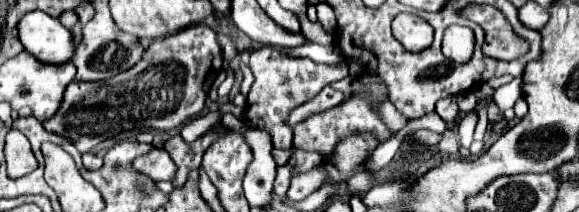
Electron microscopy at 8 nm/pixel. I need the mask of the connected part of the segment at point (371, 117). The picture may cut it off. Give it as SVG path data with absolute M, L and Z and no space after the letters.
M363 74L361 82L369 88L369 96L351 96L349 100L345 100L343 104L329 108L325 112L319 112L315 116L311 116L309 120L303 120L293 127L293 146L288 150L273 149L272 154L277 166L285 165L292 155L294 149L303 149L308 152L319 152L321 156L329 158L333 156L333 150L337 146L337 142L349 134L361 134L361 132L373 132L377 136L379 142L385 142L393 136L393 132L385 126L385 122L381 120L381 116L377 114L377 108L389 100L387 94L387 86L385 82L381 82L381 78L377 78L375 74Z

